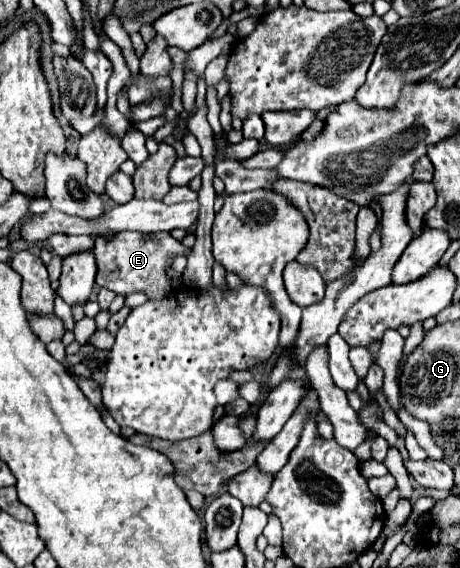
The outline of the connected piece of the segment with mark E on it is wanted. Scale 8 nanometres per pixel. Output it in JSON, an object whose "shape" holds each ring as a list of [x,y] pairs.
{"shape":[[[159,231],[153,235],[141,233],[115,233],[113,237],[95,237],[95,257],[97,257],[97,285],[115,291],[117,295],[131,295],[131,293],[145,293],[147,299],[165,299],[169,295],[169,277],[167,265],[173,263],[179,255],[189,255],[191,249],[185,247],[181,241],[173,239],[171,233]]]}

